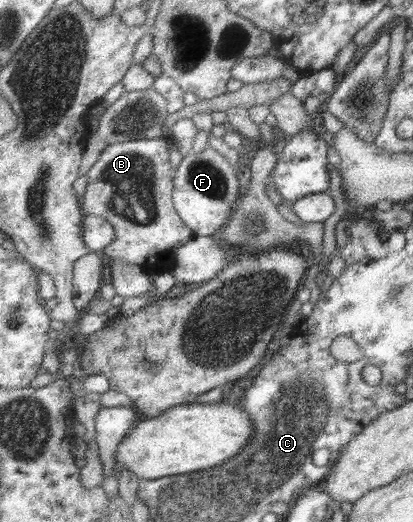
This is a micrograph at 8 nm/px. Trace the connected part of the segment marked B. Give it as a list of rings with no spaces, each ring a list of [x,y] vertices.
[[[164,137],[110,144],[88,172],[88,186],[81,199],[81,208],[84,216],[100,215],[116,227],[116,240],[103,250],[112,259],[120,258],[134,265],[156,266],[160,264],[160,256],[166,258],[172,254],[172,250],[177,250],[197,237],[175,207],[175,166],[171,163],[170,146],[171,140]]]

